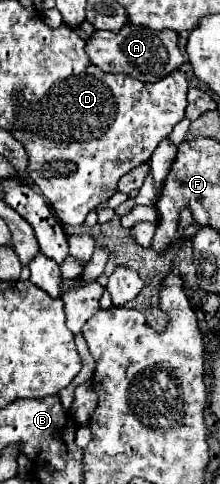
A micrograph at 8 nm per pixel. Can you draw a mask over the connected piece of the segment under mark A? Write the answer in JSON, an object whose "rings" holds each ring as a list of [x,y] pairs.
{"rings":[[[124,25],[124,29],[120,29],[120,33],[112,33],[112,31],[94,31],[88,39],[86,39],[86,53],[92,59],[92,63],[102,69],[104,73],[124,73],[124,75],[132,75],[138,81],[144,83],[154,83],[160,81],[162,77],[166,77],[168,73],[176,71],[184,57],[178,49],[178,33],[176,31],[152,31],[148,27],[142,25]]]}

